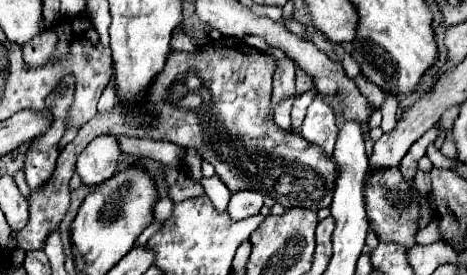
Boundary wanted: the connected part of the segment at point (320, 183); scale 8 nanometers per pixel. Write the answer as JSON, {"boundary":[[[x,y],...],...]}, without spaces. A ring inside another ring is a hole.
{"boundary":[[[221,37],[197,47],[193,53],[173,51],[167,57],[165,69],[153,79],[145,99],[139,109],[153,117],[149,125],[129,125],[127,109],[123,103],[115,103],[109,113],[97,113],[87,121],[77,137],[63,147],[57,159],[57,173],[49,179],[45,191],[31,193],[29,199],[29,221],[27,227],[17,233],[17,243],[21,249],[43,249],[47,237],[59,229],[67,209],[69,209],[69,179],[75,173],[75,163],[83,147],[97,135],[127,135],[127,137],[147,137],[155,141],[173,141],[181,147],[195,147],[199,155],[209,161],[221,181],[231,189],[253,189],[267,197],[273,197],[287,209],[305,207],[321,209],[329,207],[333,197],[333,161],[329,155],[321,155],[321,149],[305,143],[297,133],[281,131],[269,119],[269,95],[271,83],[277,69],[277,61],[255,47],[249,47],[243,39]],[[187,75],[197,75],[205,81],[211,91],[211,103],[203,117],[193,115],[189,103],[177,101],[177,83],[183,83]]]}

